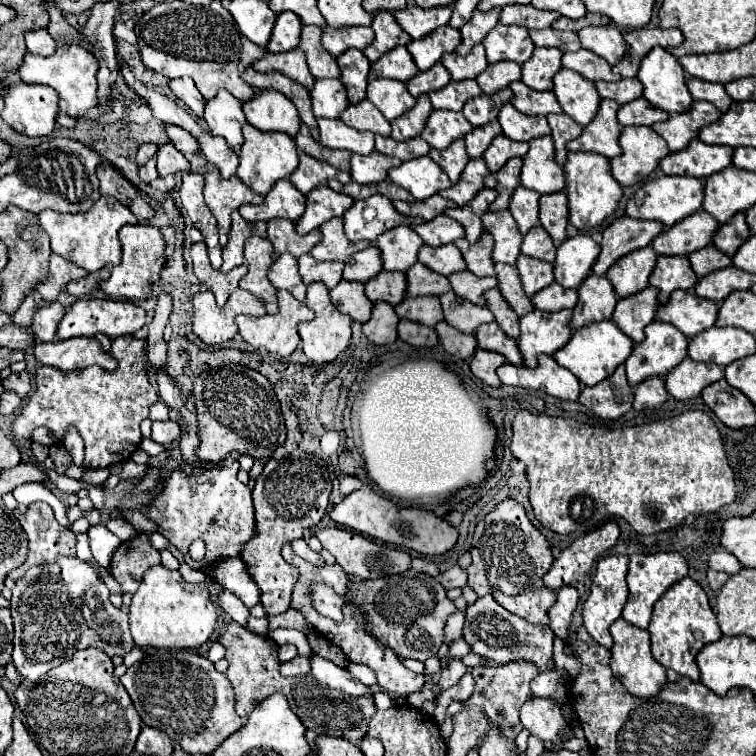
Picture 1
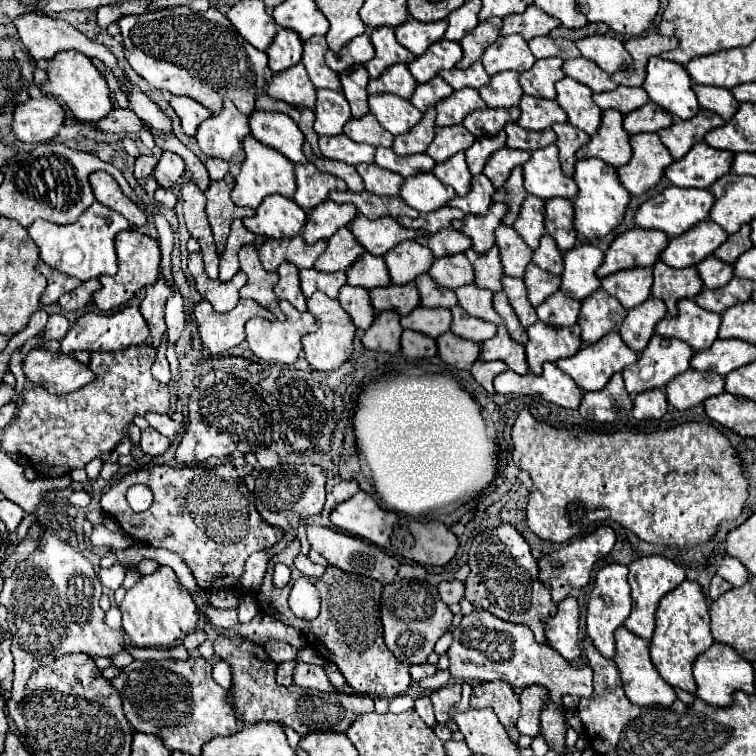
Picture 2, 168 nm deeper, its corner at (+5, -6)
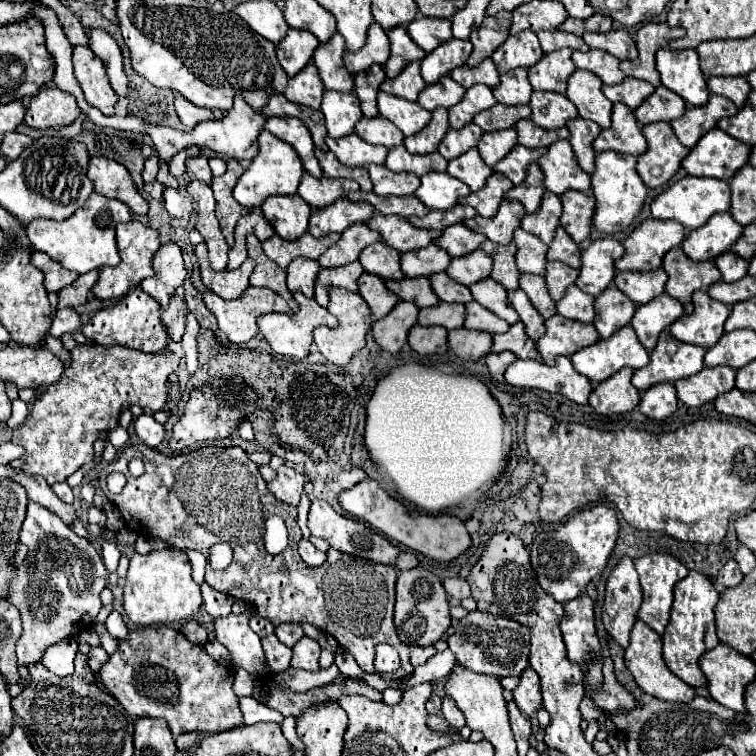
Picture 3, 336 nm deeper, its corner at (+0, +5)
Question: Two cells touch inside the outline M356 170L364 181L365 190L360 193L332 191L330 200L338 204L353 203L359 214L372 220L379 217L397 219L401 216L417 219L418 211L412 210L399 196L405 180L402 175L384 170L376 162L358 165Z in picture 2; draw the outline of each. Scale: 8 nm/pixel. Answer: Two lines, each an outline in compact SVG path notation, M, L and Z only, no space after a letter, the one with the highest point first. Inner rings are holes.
M376 162L358 165L356 170L364 181L365 191L368 193L374 193L379 197L399 196L401 184L404 184L405 180L402 175L384 170L377 166Z
M332 191L329 198L338 204L353 203L357 212L368 219L378 219L379 217L392 217L393 219L401 216L410 217L410 219L417 219L418 211L412 210L412 207L406 204L404 199L397 197L379 197L370 194L368 191L361 191L360 193L352 193L346 191Z

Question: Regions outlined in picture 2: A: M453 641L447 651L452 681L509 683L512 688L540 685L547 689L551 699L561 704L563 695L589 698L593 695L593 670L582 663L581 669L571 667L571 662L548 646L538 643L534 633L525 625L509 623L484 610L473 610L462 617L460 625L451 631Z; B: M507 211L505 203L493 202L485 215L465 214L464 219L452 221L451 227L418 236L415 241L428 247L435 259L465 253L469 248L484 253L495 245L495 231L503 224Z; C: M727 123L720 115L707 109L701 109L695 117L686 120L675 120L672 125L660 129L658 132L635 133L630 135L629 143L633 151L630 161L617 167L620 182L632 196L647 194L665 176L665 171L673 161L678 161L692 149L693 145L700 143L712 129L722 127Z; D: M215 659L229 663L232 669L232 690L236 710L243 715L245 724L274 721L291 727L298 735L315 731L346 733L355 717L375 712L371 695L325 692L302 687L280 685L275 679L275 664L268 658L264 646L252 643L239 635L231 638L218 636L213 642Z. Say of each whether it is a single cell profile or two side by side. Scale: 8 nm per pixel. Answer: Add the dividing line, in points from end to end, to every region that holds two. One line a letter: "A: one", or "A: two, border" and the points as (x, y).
A: one
B: two, border (451, 226), (463, 232), (471, 240), (471, 247)
C: two, border (658, 132), (659, 139), (674, 160)
D: one

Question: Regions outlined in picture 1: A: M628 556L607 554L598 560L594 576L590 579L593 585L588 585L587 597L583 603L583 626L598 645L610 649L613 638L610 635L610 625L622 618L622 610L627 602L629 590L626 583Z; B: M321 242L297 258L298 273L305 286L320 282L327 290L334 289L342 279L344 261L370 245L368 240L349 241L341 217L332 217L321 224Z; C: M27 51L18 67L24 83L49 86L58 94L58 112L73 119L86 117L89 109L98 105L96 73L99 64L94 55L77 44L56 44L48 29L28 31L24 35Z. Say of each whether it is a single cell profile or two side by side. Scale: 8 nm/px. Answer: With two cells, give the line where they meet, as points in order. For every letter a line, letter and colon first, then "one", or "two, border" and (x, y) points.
A: one
B: two, border (308, 253), (318, 260), (340, 260), (343, 262)
C: two, border (58, 44), (46, 56), (27, 51)

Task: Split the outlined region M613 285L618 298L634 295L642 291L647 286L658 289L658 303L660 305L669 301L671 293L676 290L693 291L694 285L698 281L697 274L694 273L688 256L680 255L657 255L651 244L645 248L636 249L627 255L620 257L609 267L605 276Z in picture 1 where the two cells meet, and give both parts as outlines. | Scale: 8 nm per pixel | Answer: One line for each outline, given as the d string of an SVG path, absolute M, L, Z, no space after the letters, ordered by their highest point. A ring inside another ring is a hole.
M651 244L620 257L609 267L604 277L613 285L618 298L634 295L649 286L649 276L658 255Z
M658 255L653 272L649 276L649 286L658 289L658 303L669 301L676 290L693 291L698 281L688 256Z

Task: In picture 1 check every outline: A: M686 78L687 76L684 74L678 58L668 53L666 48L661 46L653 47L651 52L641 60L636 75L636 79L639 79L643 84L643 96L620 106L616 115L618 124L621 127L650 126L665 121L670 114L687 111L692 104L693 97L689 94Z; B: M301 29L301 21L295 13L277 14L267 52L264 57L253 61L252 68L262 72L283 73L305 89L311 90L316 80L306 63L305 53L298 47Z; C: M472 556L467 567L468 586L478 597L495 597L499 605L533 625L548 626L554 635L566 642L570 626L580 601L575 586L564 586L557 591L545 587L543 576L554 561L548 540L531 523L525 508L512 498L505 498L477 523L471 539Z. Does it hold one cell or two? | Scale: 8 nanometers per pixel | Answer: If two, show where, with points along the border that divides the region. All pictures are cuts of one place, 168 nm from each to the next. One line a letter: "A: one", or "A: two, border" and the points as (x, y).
A: two, border (641, 96), (655, 106), (669, 114)
B: two, border (297, 47), (277, 53), (267, 51)
C: two, border (556, 591), (555, 599), (547, 612), (548, 625)

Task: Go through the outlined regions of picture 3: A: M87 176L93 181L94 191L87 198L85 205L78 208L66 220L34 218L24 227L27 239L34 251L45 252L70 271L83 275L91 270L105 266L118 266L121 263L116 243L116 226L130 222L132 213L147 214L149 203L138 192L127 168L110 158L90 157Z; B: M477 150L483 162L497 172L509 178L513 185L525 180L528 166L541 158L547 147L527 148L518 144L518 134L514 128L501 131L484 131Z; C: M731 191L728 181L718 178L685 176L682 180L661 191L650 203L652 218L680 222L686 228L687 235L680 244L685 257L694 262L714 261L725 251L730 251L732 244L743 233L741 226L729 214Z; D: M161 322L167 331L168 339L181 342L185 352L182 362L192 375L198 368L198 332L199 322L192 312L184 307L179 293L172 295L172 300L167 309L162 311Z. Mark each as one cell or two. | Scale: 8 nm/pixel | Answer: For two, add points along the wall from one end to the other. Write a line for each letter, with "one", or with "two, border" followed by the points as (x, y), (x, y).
A: two, border (93, 191), (107, 197), (119, 199), (132, 212)
B: two, border (517, 142), (504, 156), (491, 168)
C: two, border (727, 212), (716, 212), (700, 226), (688, 231)
D: two, border (187, 311), (184, 315), (184, 330), (180, 341)

